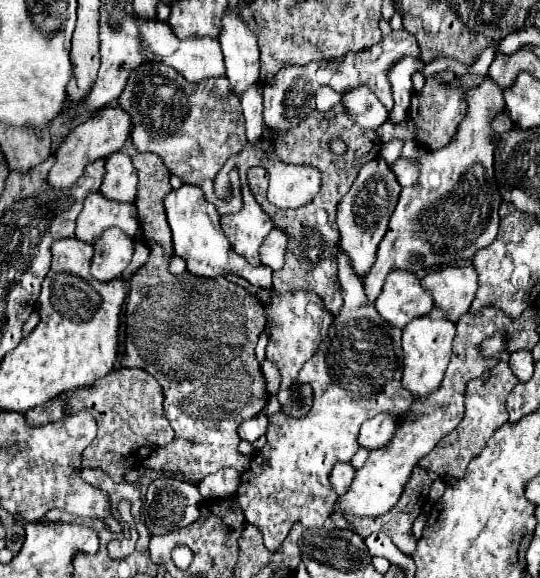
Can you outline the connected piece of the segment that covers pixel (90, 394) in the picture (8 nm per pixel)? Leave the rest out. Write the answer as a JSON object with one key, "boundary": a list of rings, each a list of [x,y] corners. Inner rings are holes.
{"boundary":[[[118,366],[114,374],[108,374],[106,380],[96,382],[94,386],[84,386],[78,390],[68,390],[58,394],[26,412],[26,420],[30,424],[46,424],[52,420],[62,420],[72,416],[74,412],[86,410],[96,418],[98,436],[82,454],[84,468],[100,468],[114,482],[126,482],[124,472],[140,468],[144,458],[156,450],[166,446],[174,438],[174,430],[168,424],[164,414],[164,390],[158,386],[158,380],[146,370],[138,368],[122,368]]]}

